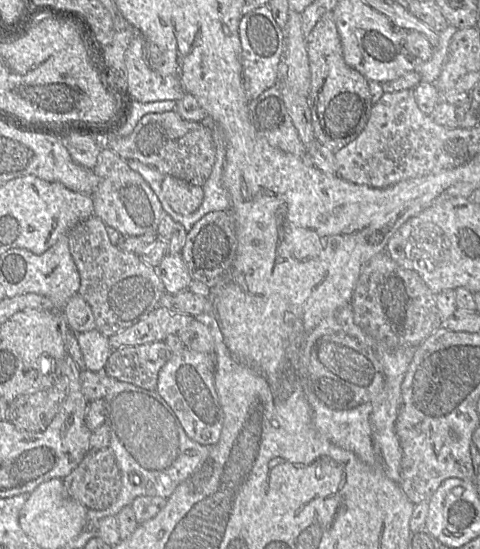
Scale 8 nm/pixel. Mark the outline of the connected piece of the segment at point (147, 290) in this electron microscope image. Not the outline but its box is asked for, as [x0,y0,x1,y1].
[67,215,165,337]

